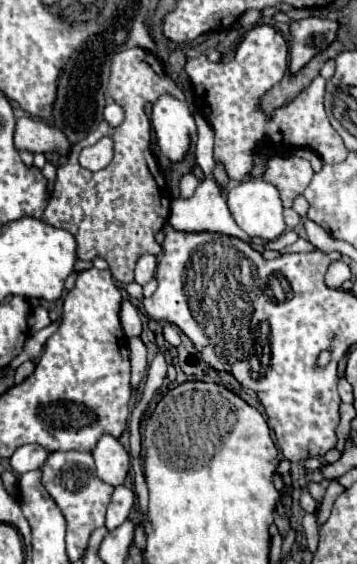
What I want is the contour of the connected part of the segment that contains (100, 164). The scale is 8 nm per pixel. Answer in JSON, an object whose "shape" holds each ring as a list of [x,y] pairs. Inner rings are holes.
{"shape":[[[103,137],[95,145],[86,147],[81,151],[80,165],[83,165],[89,171],[99,171],[99,169],[107,167],[111,163],[111,159],[113,159],[113,146],[112,137]]]}

